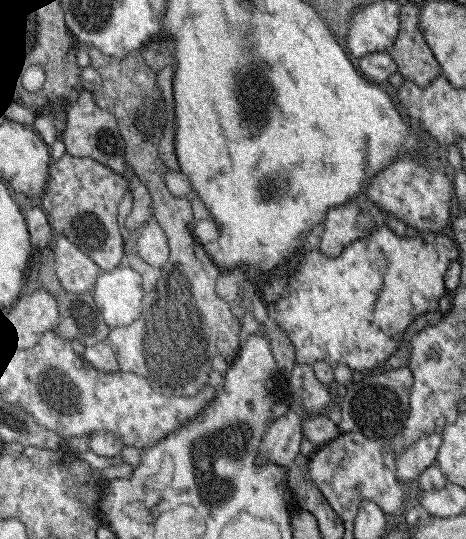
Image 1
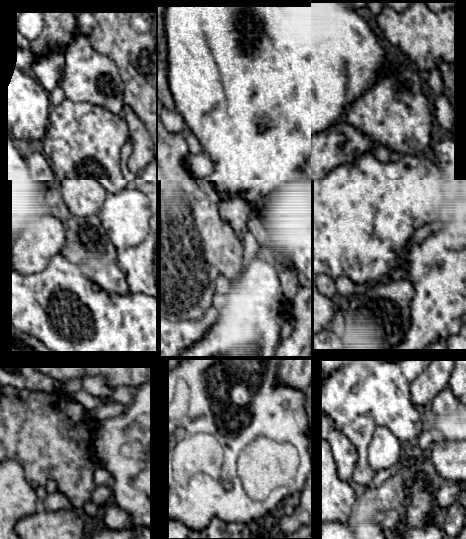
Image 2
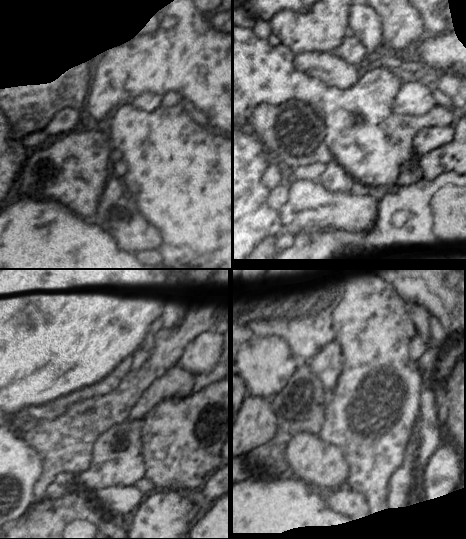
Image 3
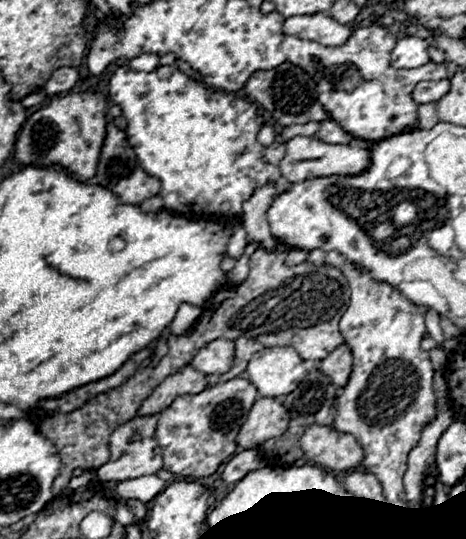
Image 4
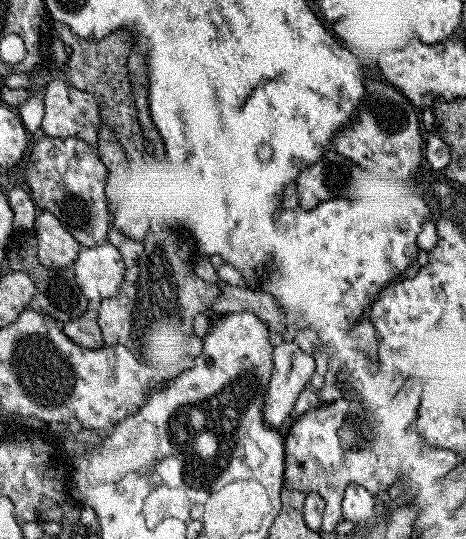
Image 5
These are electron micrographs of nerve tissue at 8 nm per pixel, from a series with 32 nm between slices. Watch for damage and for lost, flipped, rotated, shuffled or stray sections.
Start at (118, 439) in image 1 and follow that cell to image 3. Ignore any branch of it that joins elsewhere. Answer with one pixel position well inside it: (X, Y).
(416, 345)

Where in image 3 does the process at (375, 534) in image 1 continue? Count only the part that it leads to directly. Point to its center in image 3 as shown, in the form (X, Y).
(414, 98)

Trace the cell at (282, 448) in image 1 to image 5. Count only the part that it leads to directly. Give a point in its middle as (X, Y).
(293, 367)

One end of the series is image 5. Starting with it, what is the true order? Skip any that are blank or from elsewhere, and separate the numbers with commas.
5, 4, 3, 2, 1

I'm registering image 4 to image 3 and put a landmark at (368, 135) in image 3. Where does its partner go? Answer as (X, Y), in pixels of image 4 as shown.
(364, 91)

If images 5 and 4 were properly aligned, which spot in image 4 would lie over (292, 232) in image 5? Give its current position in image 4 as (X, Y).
(183, 189)

